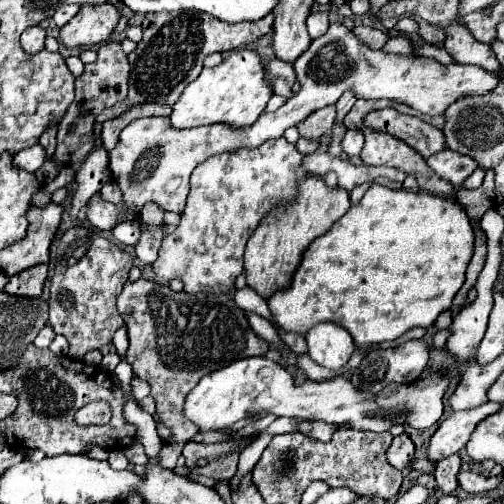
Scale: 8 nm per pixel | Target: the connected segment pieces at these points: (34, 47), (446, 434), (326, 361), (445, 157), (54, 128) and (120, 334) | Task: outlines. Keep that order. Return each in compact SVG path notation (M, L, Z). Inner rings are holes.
M28 27L22 35L20 35L20 45L26 53L34 55L38 51L44 49L44 37L46 37L46 31L42 27Z
M488 401L476 409L452 413L448 419L444 419L440 423L438 431L432 435L430 447L428 447L428 457L432 461L440 461L440 459L464 449L472 431L476 429L476 425L482 419L490 417L492 413L498 413L500 409L502 409L502 403Z
M320 323L316 325L316 329L310 329L306 341L312 361L330 371L346 367L354 351L354 341L350 333L346 329L340 329L340 325L332 323Z
M444 147L442 151L430 155L426 159L426 163L430 165L430 169L434 173L438 173L442 179L450 181L454 189L464 189L464 181L478 169L478 163L468 157L468 155L462 155L462 153L456 153L448 147Z
M48 125L46 131L44 131L42 137L40 137L40 145L46 149L48 159L52 157L54 149L56 149L56 133L58 133L58 125Z
M122 327L122 329L118 329L118 331L114 333L114 337L112 337L112 343L114 343L114 347L116 347L118 355L120 355L120 357L124 357L124 353L126 353L126 347L128 347L126 327Z

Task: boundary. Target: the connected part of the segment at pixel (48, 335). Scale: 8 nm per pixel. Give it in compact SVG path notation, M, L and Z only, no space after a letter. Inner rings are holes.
M46 325L46 327L38 333L38 337L36 337L34 345L36 345L36 347L40 347L40 349L44 349L44 347L48 347L48 345L54 341L54 337L56 337L54 329L52 329L50 325Z

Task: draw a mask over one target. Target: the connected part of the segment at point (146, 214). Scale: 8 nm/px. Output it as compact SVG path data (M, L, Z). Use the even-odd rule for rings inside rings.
M155 203L146 204L141 211L142 222L150 225L163 223L164 212Z

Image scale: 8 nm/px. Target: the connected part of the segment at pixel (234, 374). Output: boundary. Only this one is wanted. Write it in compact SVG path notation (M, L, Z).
M250 357L202 377L202 381L186 395L184 417L202 433L228 429L252 413L274 413L278 417L300 417L306 421L322 419L334 425L350 421L352 429L368 431L388 431L394 423L406 421L416 429L426 429L442 417L442 395L446 387L448 379L440 377L440 373L430 373L424 381L416 381L406 387L392 385L378 395L358 393L344 377L320 383L308 379L304 385L296 387L294 377L280 363L266 357Z

